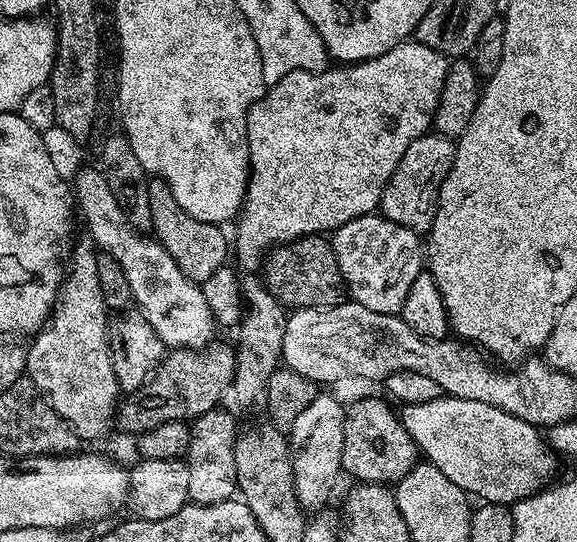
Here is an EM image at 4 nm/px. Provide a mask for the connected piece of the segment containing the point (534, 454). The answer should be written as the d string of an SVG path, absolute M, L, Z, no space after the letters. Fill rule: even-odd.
M442 394L440 399L425 401L423 405L406 403L400 408L399 414L403 429L411 433L411 441L415 441L418 452L474 500L512 505L545 490L554 482L553 474L557 471L559 459L546 436L527 421L495 405L487 405L487 401L467 401Z

